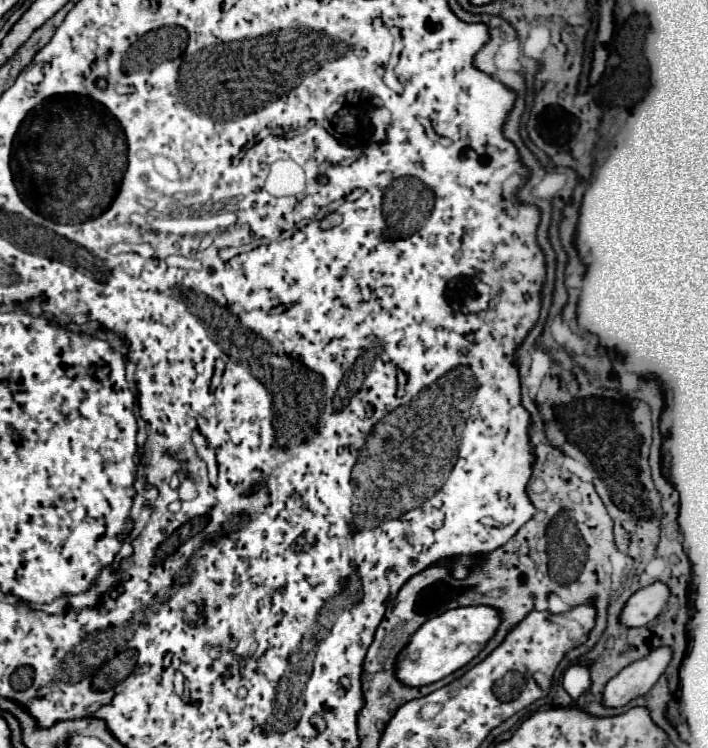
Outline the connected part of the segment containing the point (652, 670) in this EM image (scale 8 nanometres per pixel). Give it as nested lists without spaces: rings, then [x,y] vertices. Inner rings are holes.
[[[657,647],[643,659],[621,669],[605,687],[603,705],[623,707],[631,699],[645,695],[657,683],[657,679],[669,665],[671,657],[673,657],[673,651],[669,647]]]

